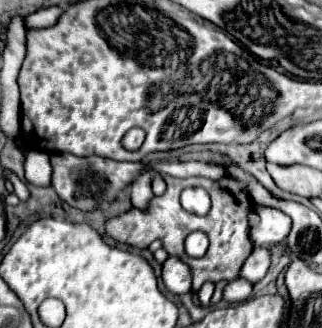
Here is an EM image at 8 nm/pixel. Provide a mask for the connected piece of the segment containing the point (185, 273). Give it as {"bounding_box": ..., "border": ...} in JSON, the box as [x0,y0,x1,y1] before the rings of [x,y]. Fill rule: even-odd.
{"bounding_box":[161,257,191,293],"border":[[[169,257],[163,263],[163,275],[161,275],[167,291],[171,293],[189,293],[191,291],[191,271],[189,267],[177,259],[177,257]]]}

